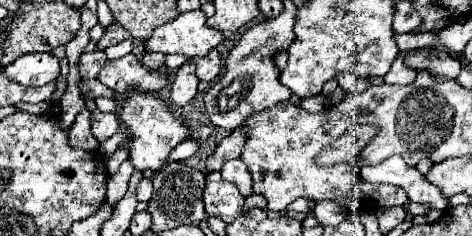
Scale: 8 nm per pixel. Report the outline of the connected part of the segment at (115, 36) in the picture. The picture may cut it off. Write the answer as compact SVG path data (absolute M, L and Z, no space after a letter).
M112 24L112 28L110 28L110 30L106 30L106 34L98 40L96 50L106 50L108 46L114 46L114 44L118 44L118 42L126 40L126 38L130 38L128 30L126 30L126 28L122 28L122 26L118 26L118 24Z

